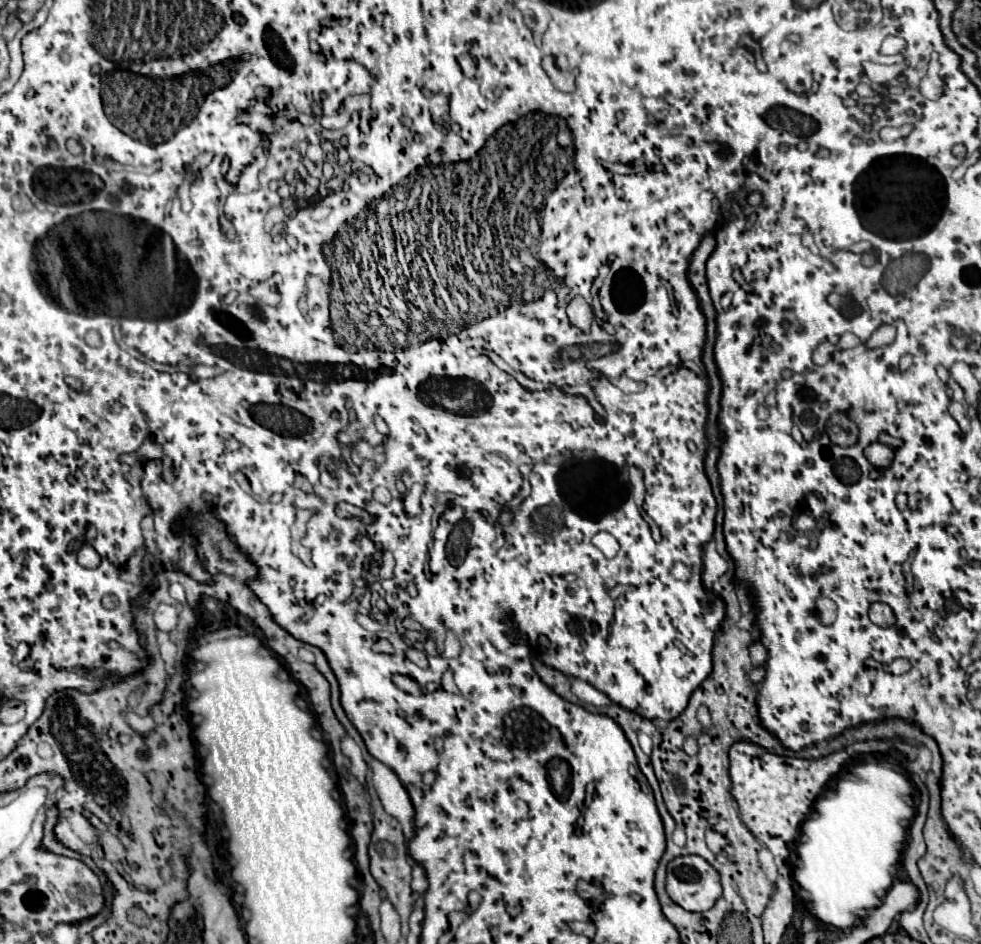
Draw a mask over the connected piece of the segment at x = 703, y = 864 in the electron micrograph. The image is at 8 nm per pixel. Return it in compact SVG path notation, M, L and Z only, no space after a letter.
M677 856L667 866L667 894L689 912L709 910L723 888L717 870L701 856Z

